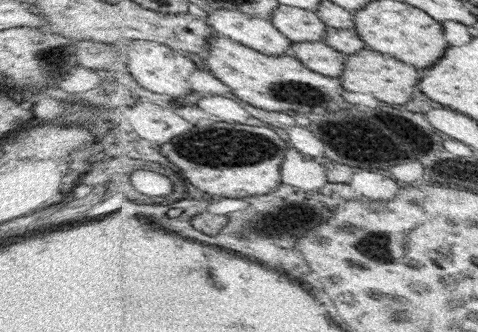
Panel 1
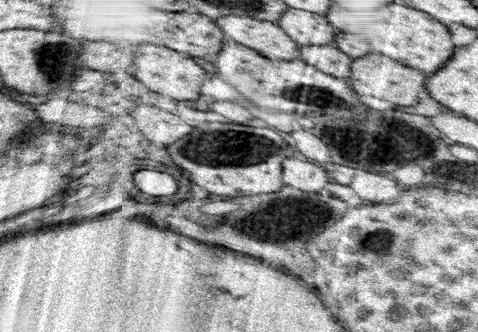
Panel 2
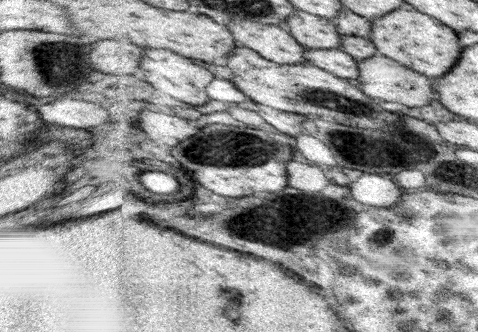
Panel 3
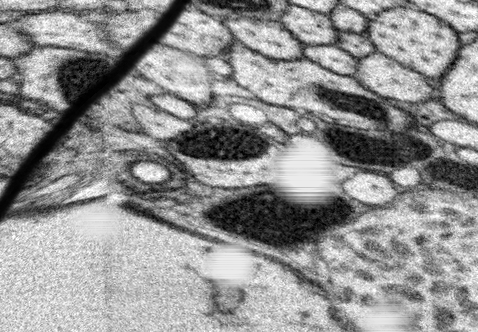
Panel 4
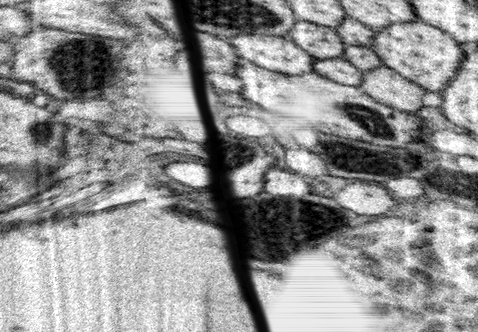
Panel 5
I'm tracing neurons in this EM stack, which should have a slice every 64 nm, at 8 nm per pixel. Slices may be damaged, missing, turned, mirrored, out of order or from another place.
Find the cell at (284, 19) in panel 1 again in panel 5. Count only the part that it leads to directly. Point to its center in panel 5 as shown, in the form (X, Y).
(322, 42)

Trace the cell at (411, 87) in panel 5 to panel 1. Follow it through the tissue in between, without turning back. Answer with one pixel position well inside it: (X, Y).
(389, 81)

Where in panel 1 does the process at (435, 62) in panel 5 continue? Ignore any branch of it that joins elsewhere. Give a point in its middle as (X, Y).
(389, 26)

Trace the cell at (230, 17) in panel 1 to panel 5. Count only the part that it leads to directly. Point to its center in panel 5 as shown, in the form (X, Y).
(279, 54)

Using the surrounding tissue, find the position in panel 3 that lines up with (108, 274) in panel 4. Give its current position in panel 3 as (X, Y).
(122, 284)

